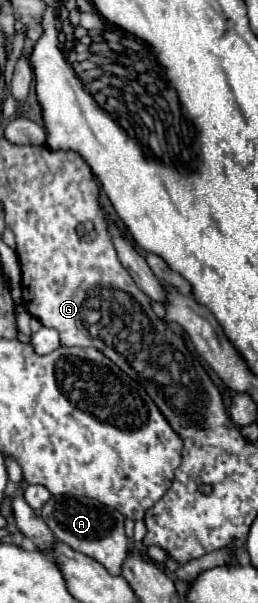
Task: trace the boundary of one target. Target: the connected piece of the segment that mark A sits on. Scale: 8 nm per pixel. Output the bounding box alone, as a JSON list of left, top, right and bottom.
[41,495,129,575]

